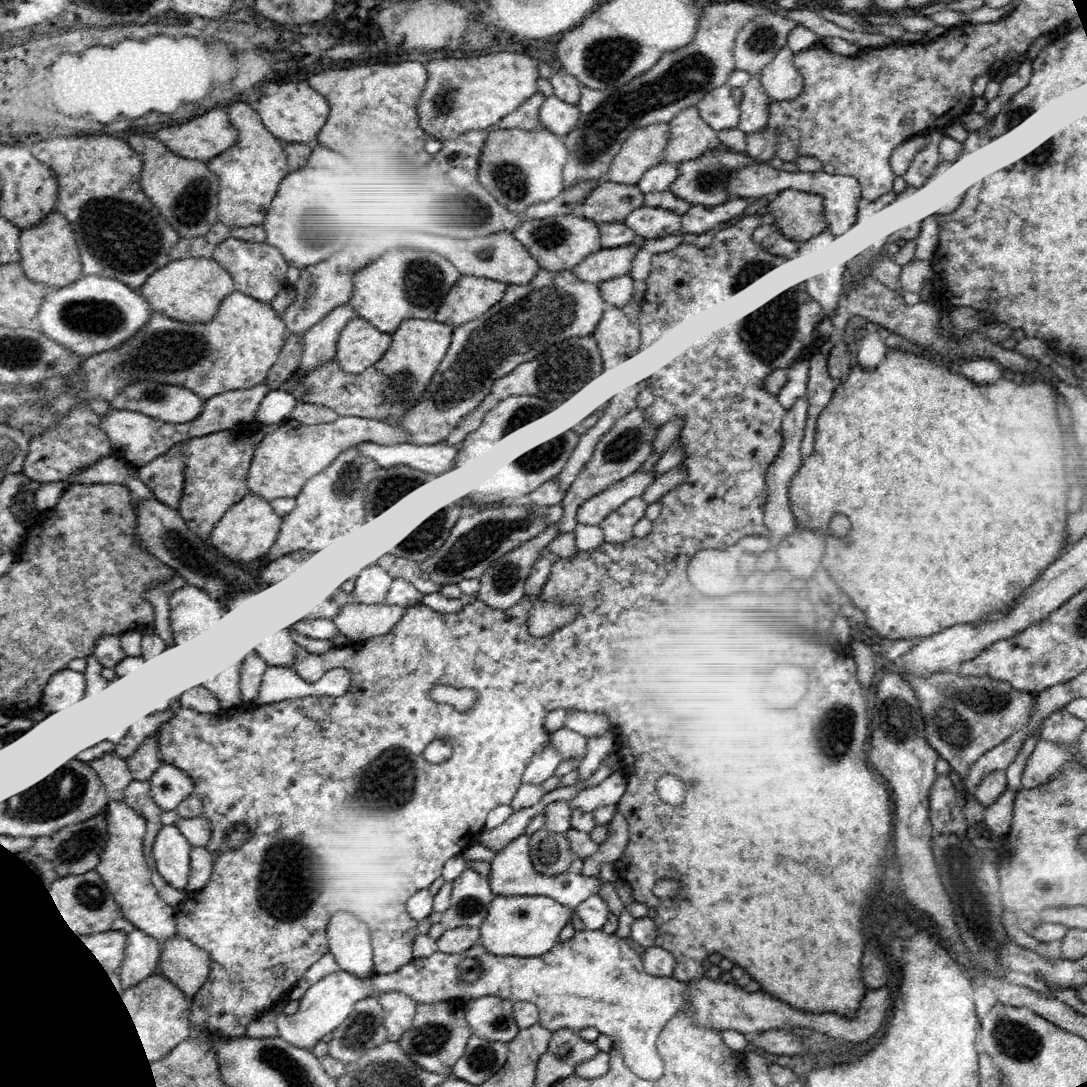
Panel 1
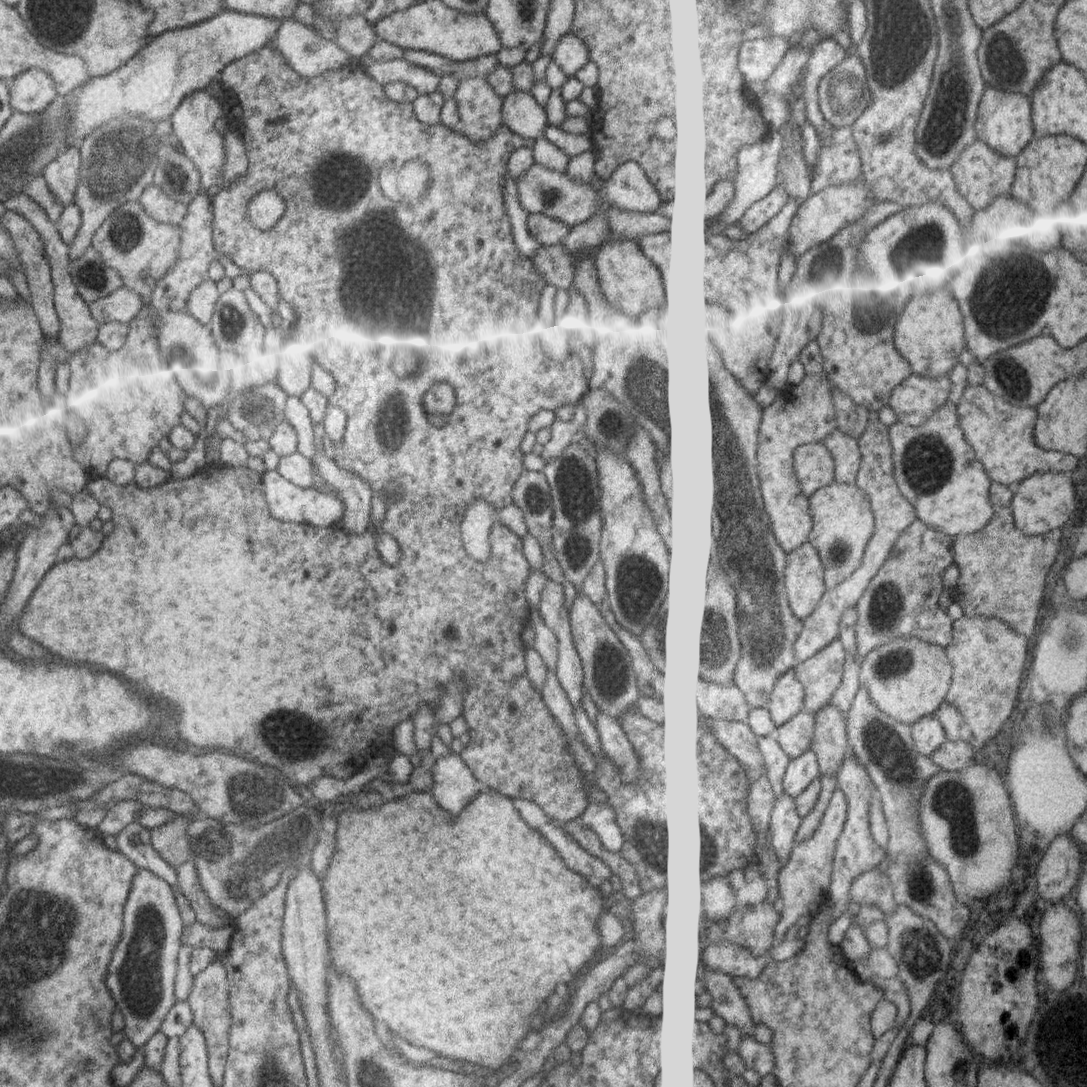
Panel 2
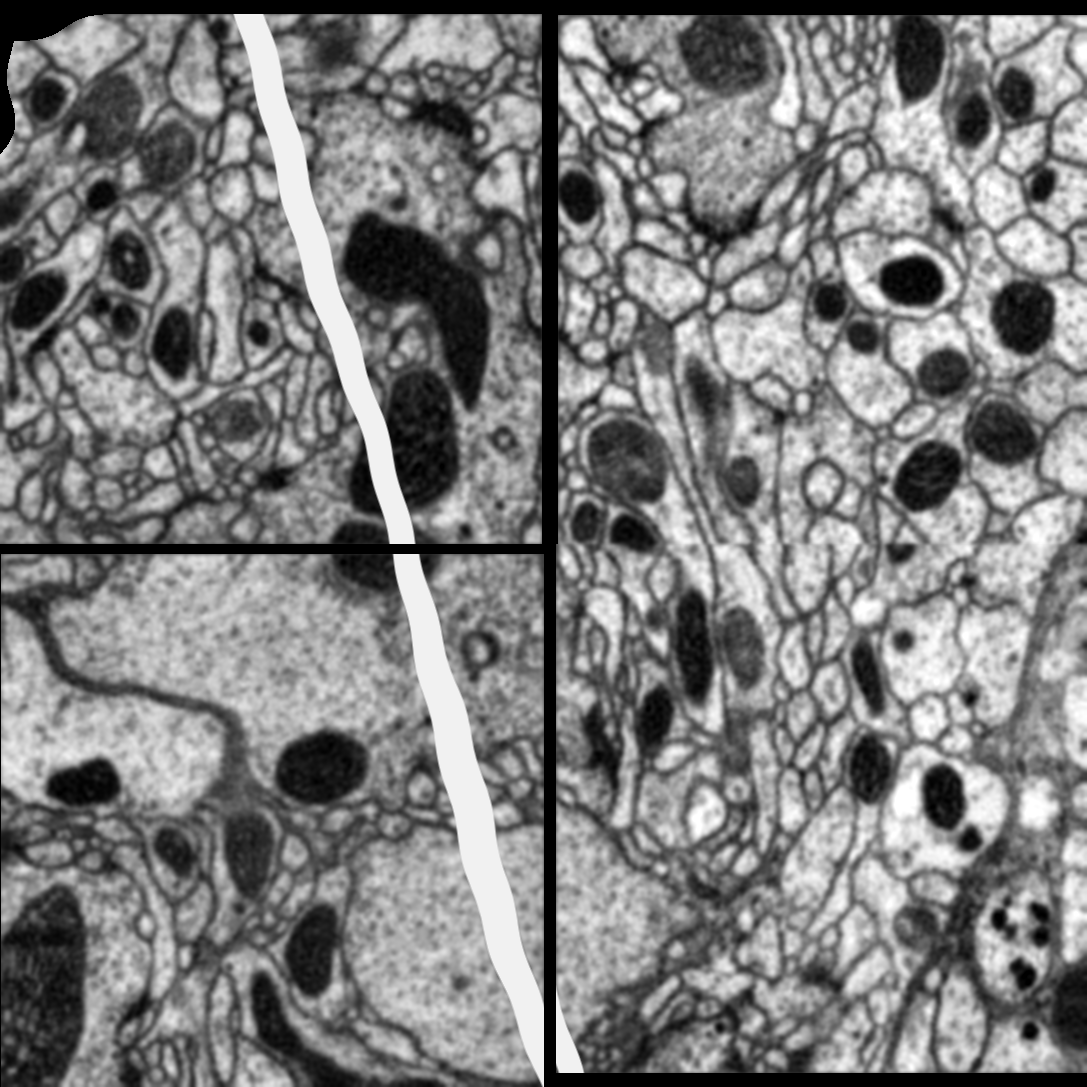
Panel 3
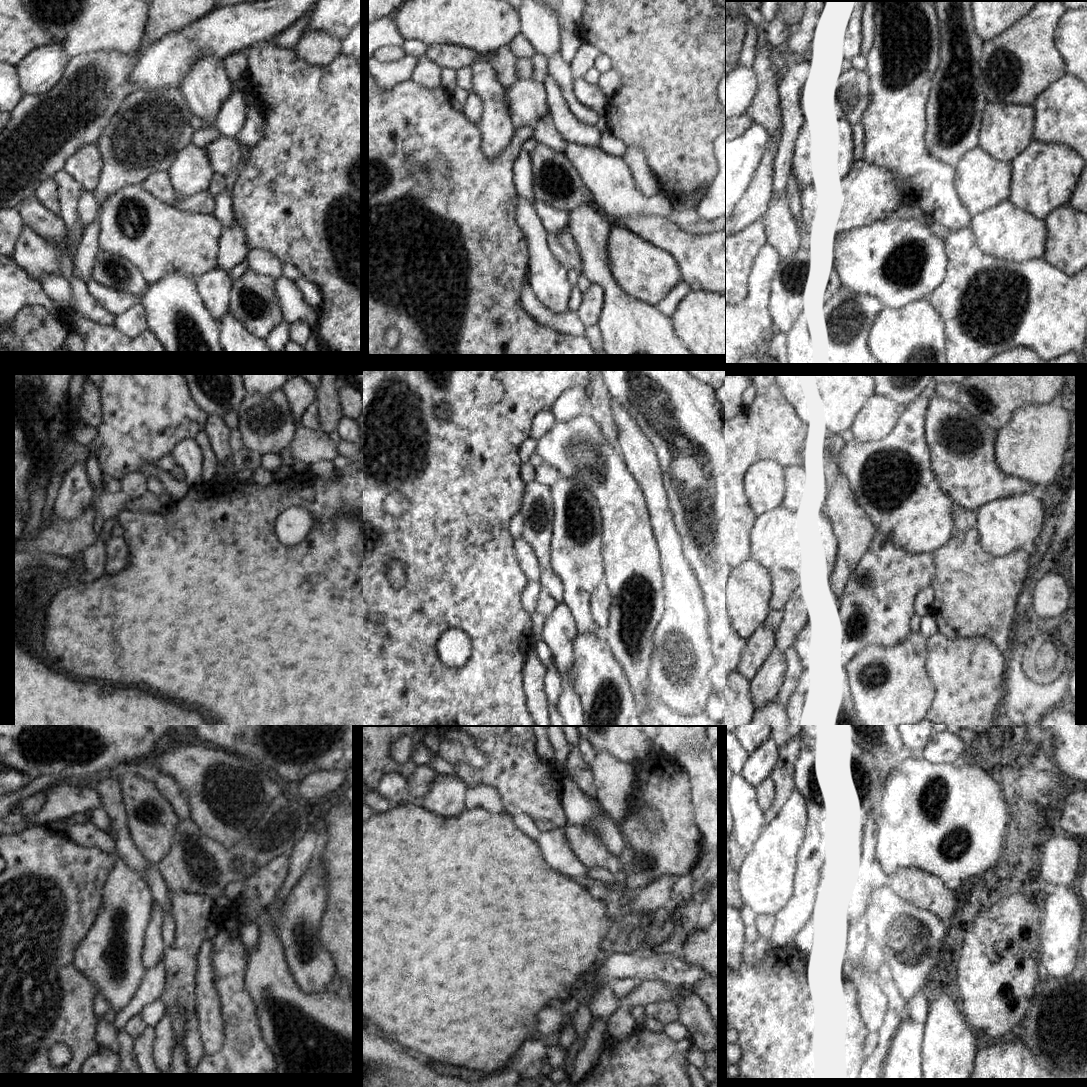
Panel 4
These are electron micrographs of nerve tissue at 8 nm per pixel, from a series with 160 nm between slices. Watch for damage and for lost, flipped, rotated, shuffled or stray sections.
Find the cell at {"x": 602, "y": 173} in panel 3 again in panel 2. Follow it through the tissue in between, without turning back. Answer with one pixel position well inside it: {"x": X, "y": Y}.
{"x": 635, "y": 355}

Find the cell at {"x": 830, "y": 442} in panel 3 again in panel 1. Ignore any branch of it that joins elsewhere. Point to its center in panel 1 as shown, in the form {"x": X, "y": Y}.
{"x": 390, "y": 387}

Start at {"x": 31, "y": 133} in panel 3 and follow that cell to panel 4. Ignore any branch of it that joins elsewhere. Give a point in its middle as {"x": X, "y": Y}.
{"x": 0, "y": 84}

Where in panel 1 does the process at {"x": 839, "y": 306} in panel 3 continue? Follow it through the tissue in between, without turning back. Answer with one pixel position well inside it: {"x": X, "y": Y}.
{"x": 167, "y": 402}

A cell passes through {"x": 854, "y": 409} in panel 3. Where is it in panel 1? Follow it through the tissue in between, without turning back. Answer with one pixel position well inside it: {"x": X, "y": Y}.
{"x": 235, "y": 348}

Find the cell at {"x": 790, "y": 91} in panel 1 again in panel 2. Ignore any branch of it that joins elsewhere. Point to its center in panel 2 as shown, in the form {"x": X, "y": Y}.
{"x": 882, "y": 964}

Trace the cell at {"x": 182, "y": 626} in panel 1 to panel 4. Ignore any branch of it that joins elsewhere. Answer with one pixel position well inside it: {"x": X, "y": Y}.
{"x": 555, "y": 182}

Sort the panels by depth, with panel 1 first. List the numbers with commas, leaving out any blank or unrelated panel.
1, 2, 4, 3

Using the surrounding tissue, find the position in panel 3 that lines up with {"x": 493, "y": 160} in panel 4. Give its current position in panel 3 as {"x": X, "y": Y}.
{"x": 504, "y": 179}

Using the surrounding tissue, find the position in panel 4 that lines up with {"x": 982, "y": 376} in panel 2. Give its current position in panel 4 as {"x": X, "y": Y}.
{"x": 947, "y": 391}

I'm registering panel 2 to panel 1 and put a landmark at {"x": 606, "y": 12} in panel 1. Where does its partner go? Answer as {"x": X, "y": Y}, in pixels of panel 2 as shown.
{"x": 1006, "y": 822}

